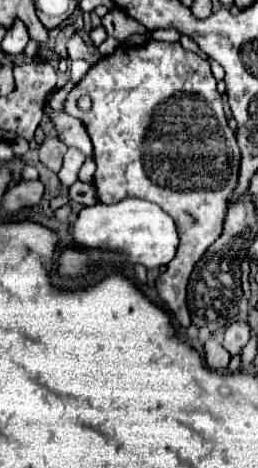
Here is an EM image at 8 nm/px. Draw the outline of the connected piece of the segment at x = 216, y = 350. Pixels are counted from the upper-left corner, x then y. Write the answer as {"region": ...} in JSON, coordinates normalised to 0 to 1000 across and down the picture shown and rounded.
{"region":[[[818,722],[795,731],[795,769],[818,791],[872,791],[895,769],[895,756],[833,722]]]}

